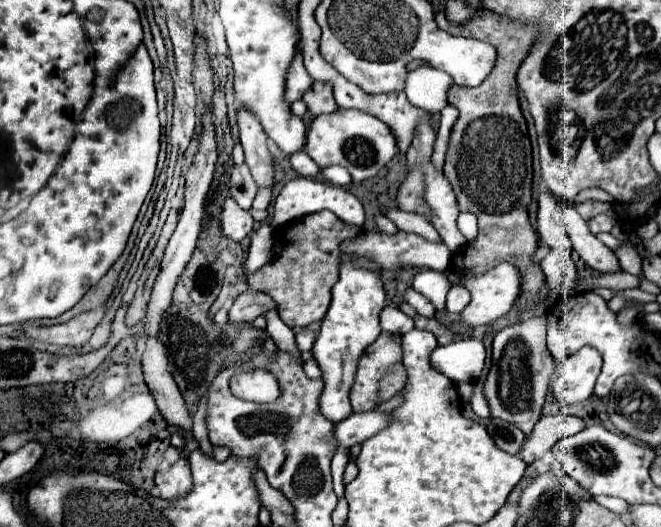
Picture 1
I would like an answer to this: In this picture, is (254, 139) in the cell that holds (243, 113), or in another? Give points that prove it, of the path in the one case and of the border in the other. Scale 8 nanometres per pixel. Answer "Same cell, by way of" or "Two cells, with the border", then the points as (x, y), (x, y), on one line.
Same cell, by way of (254, 126)

